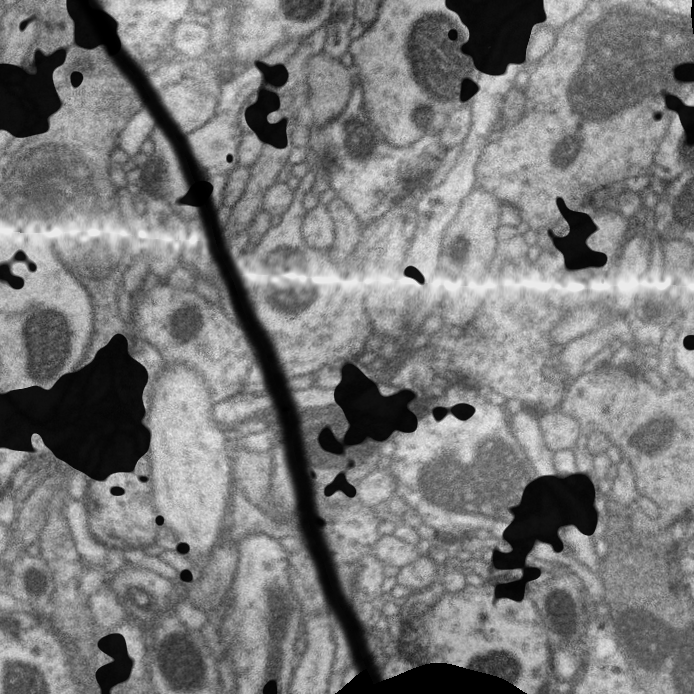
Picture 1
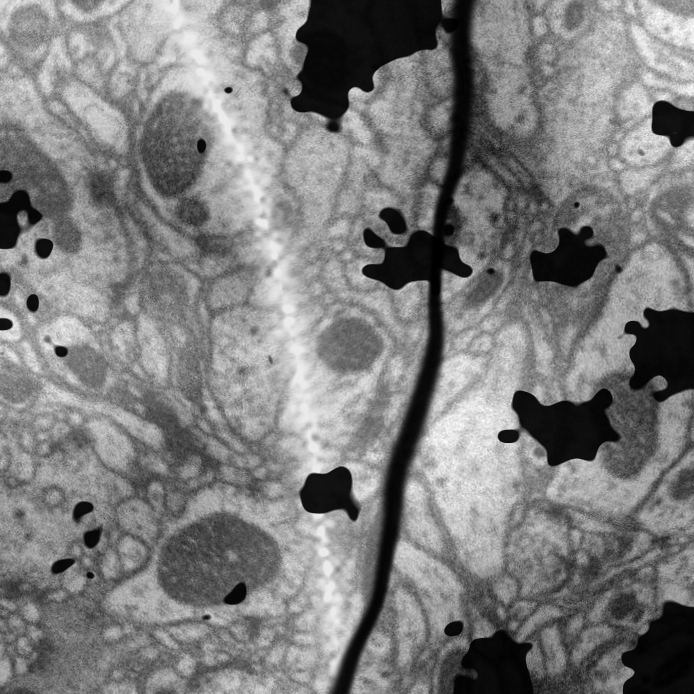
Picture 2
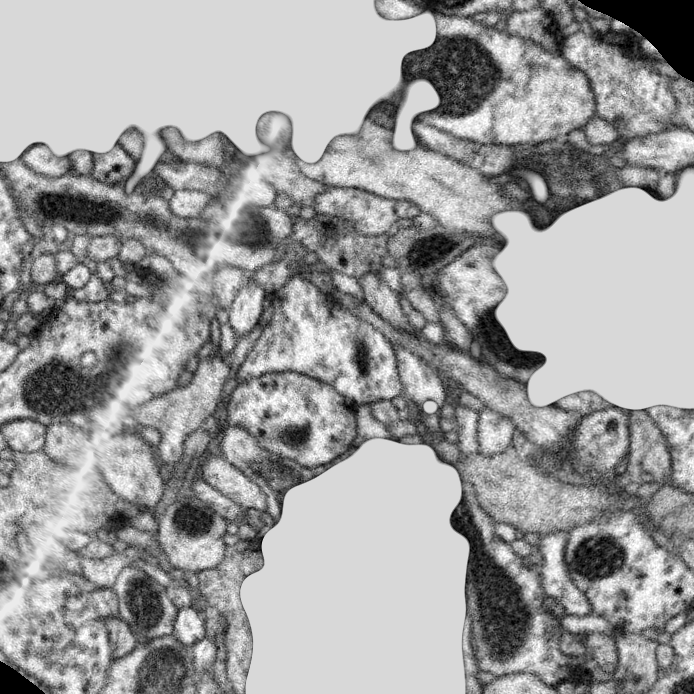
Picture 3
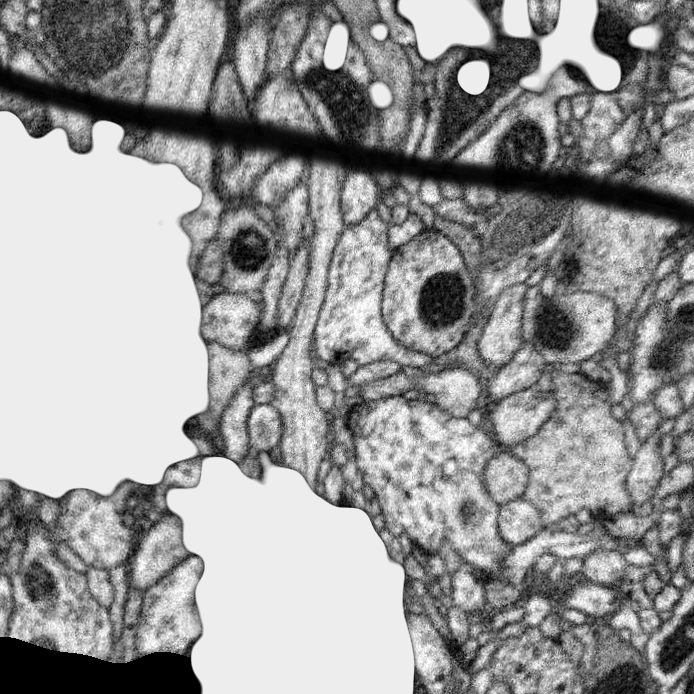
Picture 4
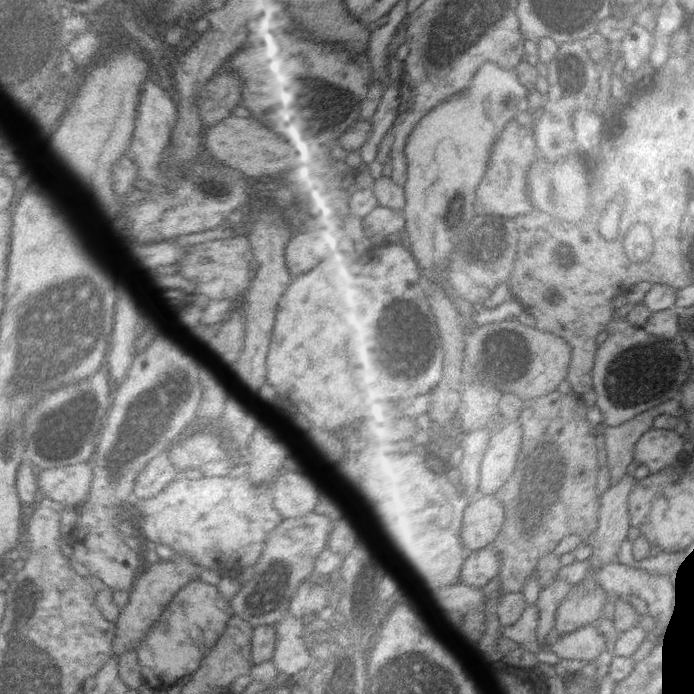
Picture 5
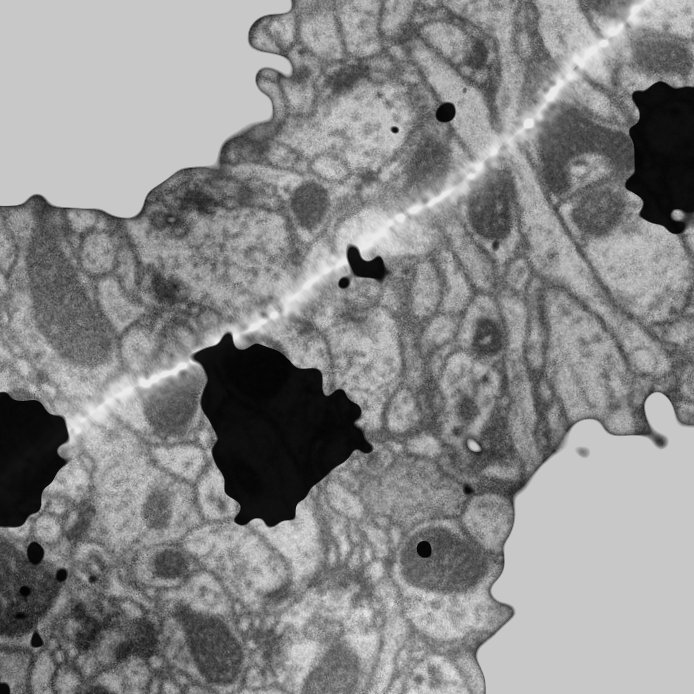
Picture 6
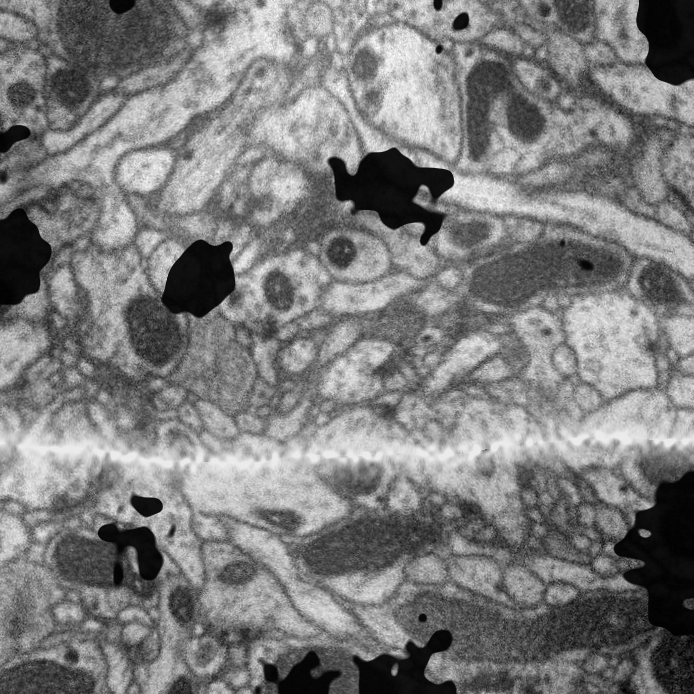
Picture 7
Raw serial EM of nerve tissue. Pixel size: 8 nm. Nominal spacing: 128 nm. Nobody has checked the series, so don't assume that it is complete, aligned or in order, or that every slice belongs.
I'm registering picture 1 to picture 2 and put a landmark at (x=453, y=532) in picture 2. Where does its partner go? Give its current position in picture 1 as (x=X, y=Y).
(x=219, y=465)

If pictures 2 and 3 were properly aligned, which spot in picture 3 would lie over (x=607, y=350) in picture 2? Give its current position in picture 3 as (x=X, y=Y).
(x=497, y=112)

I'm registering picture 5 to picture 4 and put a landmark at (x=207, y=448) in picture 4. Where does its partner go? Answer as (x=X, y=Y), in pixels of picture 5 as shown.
(x=207, y=467)

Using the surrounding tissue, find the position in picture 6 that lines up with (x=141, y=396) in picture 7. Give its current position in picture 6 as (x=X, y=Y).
(x=376, y=574)

